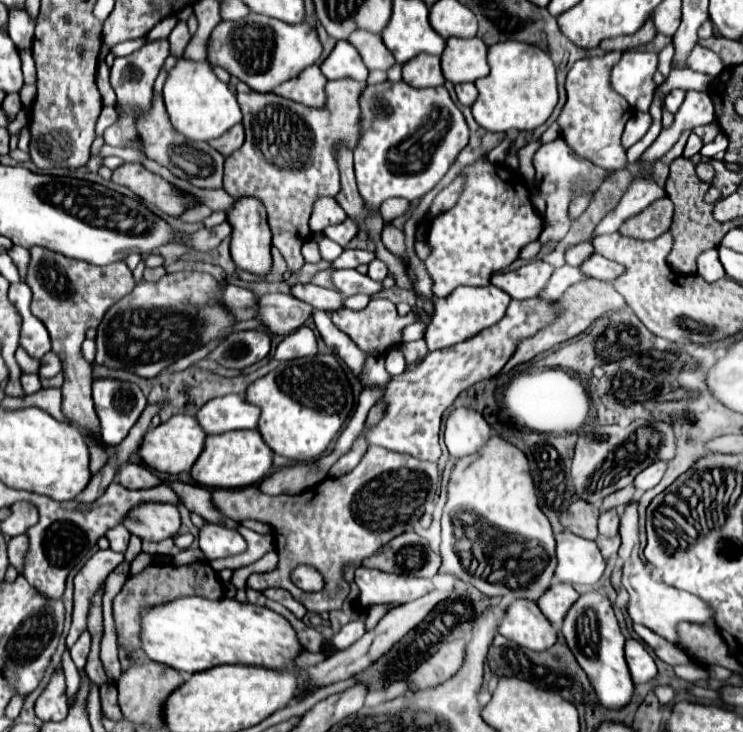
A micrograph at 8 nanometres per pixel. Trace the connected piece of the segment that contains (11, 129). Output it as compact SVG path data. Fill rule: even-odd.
M23 106L14 121L9 124L7 129L10 135L18 134L23 127L28 125L29 120L25 111L25 107Z

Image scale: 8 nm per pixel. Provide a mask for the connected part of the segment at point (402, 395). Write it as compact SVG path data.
M537 297L525 301L511 301L499 323L483 329L479 335L463 343L429 353L417 369L397 377L387 377L387 371L383 367L383 355L367 355L365 371L361 377L363 385L385 385L385 381L389 381L383 393L383 399L387 401L387 411L383 421L369 431L369 445L381 445L399 453L407 453L421 461L437 461L441 457L439 427L443 411L455 401L461 391L497 375L507 359L513 355L515 343L519 339L531 337L535 335L535 331L551 323L551 319L555 317L553 305L555 301L545 301Z

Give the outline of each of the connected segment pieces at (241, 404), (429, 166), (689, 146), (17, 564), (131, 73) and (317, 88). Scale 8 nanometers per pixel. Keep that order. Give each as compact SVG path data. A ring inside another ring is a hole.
M223 395L207 401L199 413L197 423L207 435L227 433L235 429L255 429L259 421L259 407L247 403L239 395Z
M383 81L379 85L367 85L359 97L359 105L361 137L353 147L353 163L359 195L369 211L379 209L381 203L391 197L403 197L409 201L423 197L443 179L443 175L449 171L449 167L469 141L469 127L465 123L465 117L443 85L417 89L407 85L405 81Z
M692 132L685 145L685 151L683 151L683 155L685 155L685 157L693 157L695 153L699 153L699 149L701 149L703 145L704 143L702 139Z
M17 535L9 541L9 563L17 569L17 573L23 571L27 551L29 551L29 537L27 535Z
M157 39L157 41L147 41L139 51L127 55L127 57L117 57L113 67L111 67L111 85L117 93L117 103L123 105L125 109L141 107L147 109L153 97L153 83L159 75L159 69L163 67L163 61L169 57L169 41L167 39Z
M311 65L303 69L303 75L297 75L295 79L289 79L277 87L277 95L309 105L309 107L321 107L325 99L325 75L321 75L319 65Z

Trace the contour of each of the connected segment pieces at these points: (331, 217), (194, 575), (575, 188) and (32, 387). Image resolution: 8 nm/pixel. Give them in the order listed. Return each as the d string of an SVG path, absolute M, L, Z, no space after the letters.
M321 197L321 199L315 201L309 227L311 227L313 233L319 233L329 225L343 223L345 217L347 217L345 211L339 207L339 203L333 197Z
M151 563L145 567L139 575L125 581L119 595L113 599L113 619L117 627L117 643L125 647L125 651L131 655L135 649L141 647L141 611L145 607L157 607L169 601L175 601L179 597L205 597L205 599L223 599L223 583L219 581L217 573L211 569L209 563L191 563L187 567L175 567L173 563Z
M561 137L551 143L541 145L533 157L533 165L535 165L535 189L547 203L545 219L547 219L548 226L545 226L539 237L540 243L544 245L551 241L560 241L570 230L572 222L568 209L573 195L595 193L601 187L601 183L605 183L613 175L613 171L595 167L591 161L575 155L575 151L571 151L571 147Z
M23 373L21 375L21 387L23 387L23 391L25 393L35 393L35 391L39 391L41 389L41 381L39 381L39 375L27 375L27 373Z

